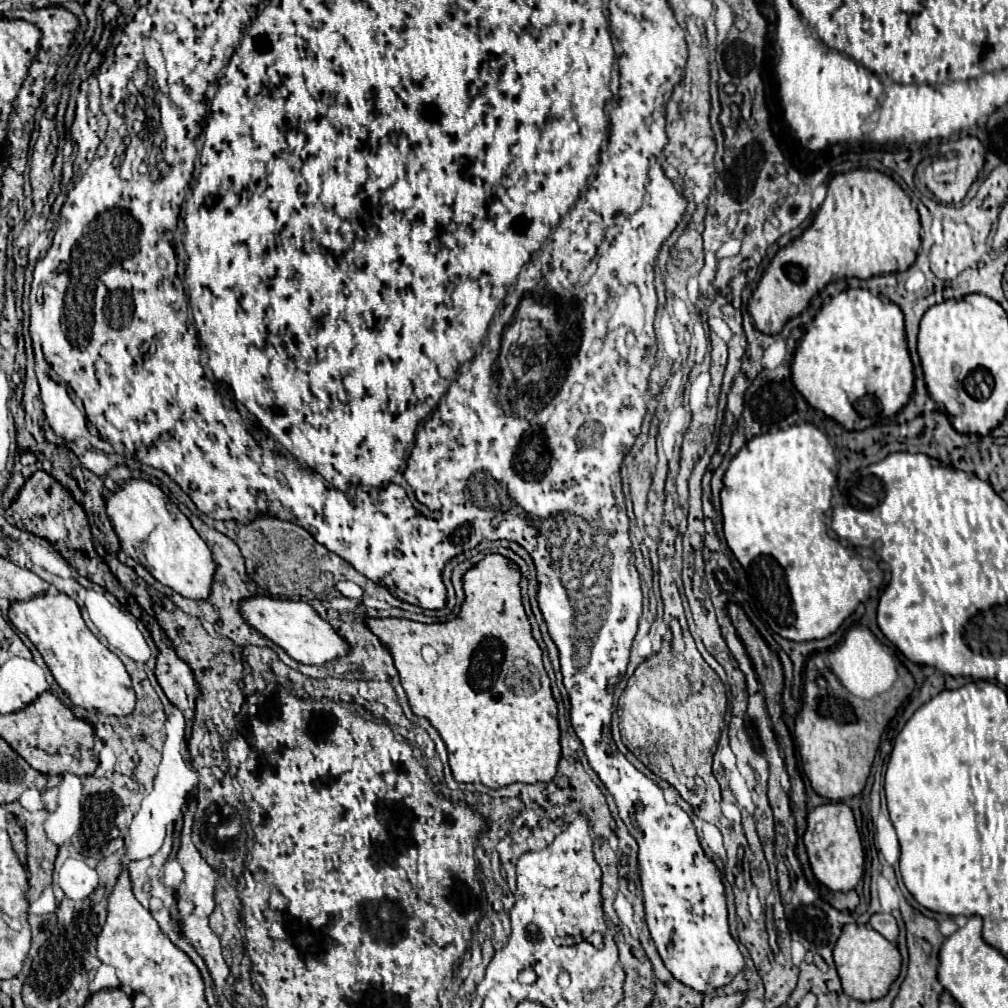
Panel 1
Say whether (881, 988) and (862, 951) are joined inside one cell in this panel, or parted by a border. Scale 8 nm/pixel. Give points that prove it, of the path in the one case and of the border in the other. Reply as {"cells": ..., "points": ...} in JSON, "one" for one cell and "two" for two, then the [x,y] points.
{"cells":"one","points":[[868,971]]}

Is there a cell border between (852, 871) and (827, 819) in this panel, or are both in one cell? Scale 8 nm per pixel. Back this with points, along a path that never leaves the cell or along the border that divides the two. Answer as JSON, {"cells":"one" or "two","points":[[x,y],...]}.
{"cells":"one","points":[[840,843]]}

